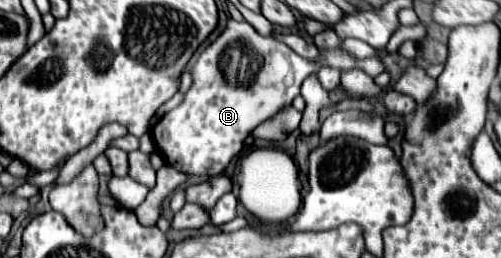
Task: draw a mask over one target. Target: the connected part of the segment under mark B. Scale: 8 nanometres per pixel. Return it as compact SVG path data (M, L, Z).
M228 19L218 39L206 47L206 51L190 69L194 83L186 91L184 101L176 109L168 111L150 129L156 151L162 155L164 163L187 175L216 177L227 168L230 157L240 153L242 141L260 123L290 107L292 99L300 93L302 81L310 73L318 73L322 65L330 65L340 71L360 67L370 77L376 77L384 71L380 59L356 61L350 55L338 51L340 39L332 29L316 33L314 43L320 49L320 63L312 63L296 55L286 43L278 39L258 35L256 29L246 21Z

